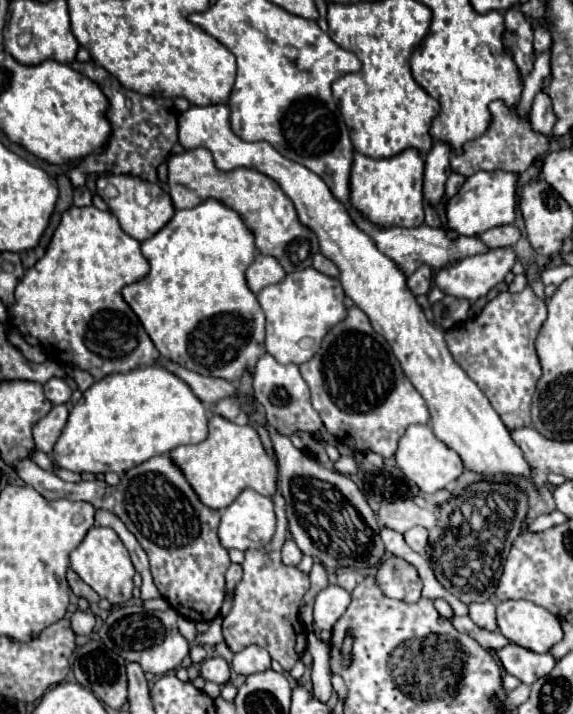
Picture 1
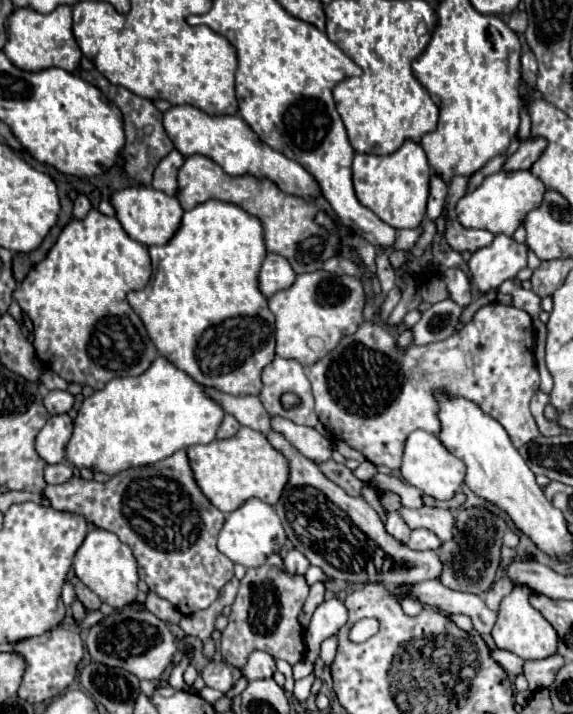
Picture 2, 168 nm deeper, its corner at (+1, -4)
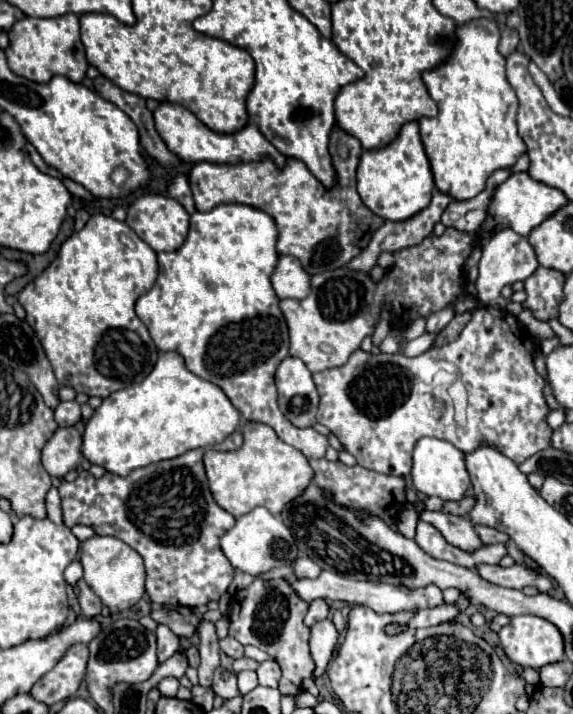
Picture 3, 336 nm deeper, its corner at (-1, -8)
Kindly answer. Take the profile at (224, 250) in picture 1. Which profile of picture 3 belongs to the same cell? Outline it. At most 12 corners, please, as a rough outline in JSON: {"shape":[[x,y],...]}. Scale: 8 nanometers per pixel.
{"shape":[[190,216],[136,314],[162,352],[306,458],[274,372],[288,328],[274,220]]}

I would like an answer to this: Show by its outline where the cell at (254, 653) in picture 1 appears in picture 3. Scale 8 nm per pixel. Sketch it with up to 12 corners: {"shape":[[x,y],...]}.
{"shape":[[272,660],[258,668],[258,684],[276,688],[280,666]]}

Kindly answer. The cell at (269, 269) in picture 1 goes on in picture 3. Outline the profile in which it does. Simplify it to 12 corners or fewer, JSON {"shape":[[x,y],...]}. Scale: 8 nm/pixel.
{"shape":[[280,256],[270,280],[280,300],[310,292],[294,256]]}

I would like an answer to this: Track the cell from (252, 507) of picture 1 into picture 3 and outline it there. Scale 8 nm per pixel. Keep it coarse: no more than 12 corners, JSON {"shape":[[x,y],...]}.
{"shape":[[264,506],[222,536],[224,556],[252,576],[298,556],[282,518]]}

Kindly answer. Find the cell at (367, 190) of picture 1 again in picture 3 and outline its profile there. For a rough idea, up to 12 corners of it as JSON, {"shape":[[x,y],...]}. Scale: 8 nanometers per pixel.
{"shape":[[418,122],[364,150],[362,202],[402,222],[430,204],[434,176]]}

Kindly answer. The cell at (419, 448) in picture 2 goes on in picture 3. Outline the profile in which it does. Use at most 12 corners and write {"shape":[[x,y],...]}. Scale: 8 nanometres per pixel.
{"shape":[[446,440],[414,448],[412,484],[460,500],[470,486],[464,454]]}

